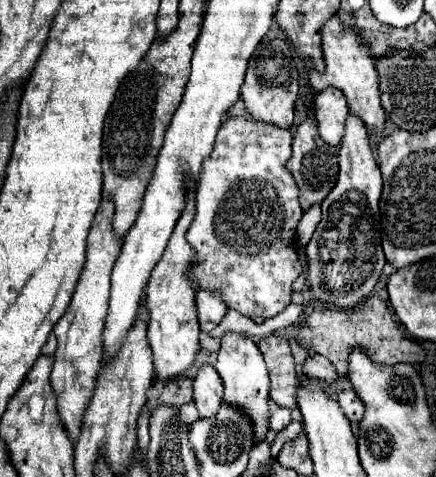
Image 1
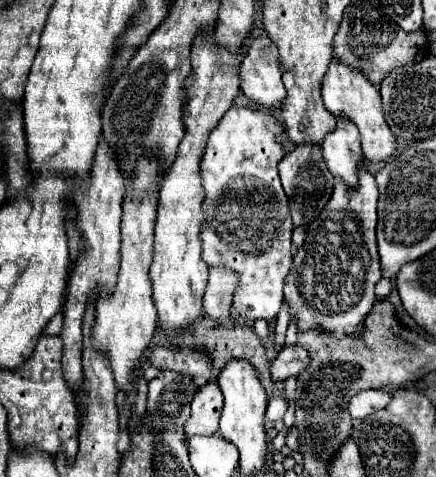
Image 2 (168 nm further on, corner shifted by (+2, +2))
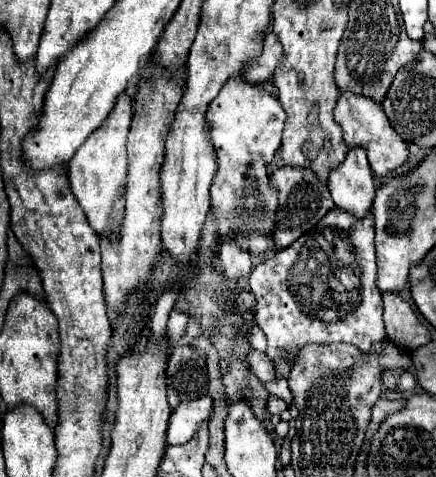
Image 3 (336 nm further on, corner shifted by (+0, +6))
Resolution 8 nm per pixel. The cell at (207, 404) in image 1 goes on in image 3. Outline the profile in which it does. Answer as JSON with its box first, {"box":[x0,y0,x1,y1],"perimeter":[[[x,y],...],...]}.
{"box":[167,395,215,445],"perimeter":[[[203,395],[193,405],[179,405],[169,419],[167,443],[179,445],[189,441],[199,431],[199,425],[203,425],[203,421],[209,423],[213,403],[215,399],[211,395]]]}

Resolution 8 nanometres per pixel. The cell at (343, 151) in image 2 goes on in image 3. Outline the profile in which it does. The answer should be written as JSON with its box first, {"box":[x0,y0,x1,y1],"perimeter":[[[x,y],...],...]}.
{"box":[329,147,375,217],"perimeter":[[[351,147],[345,159],[329,173],[329,191],[337,207],[363,217],[375,199],[375,183],[363,147]]]}

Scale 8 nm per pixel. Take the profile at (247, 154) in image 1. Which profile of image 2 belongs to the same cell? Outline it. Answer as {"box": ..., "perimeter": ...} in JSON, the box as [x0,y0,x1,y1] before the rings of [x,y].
{"box":[201,107,291,319],"perimeter":[[[231,107],[219,125],[209,135],[205,155],[201,159],[201,181],[205,187],[205,221],[201,227],[203,261],[211,265],[225,265],[239,275],[239,287],[233,295],[233,311],[241,317],[275,319],[283,305],[283,283],[289,273],[291,253],[291,211],[289,199],[277,175],[277,163],[285,155],[287,133],[283,123],[269,109]]]}

